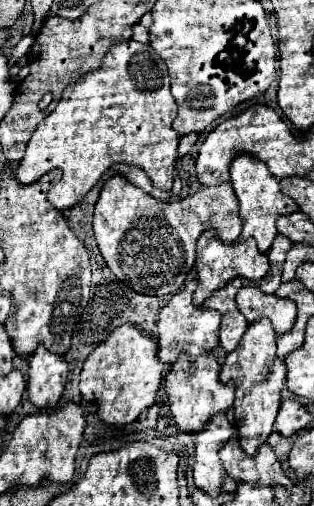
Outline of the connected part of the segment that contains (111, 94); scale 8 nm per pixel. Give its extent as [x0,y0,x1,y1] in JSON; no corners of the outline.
[16,40,178,212]

